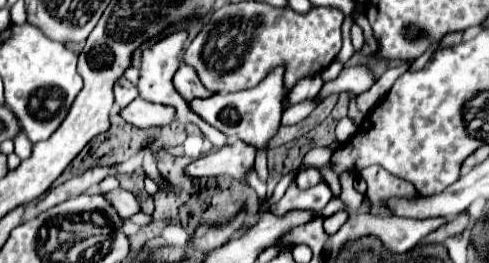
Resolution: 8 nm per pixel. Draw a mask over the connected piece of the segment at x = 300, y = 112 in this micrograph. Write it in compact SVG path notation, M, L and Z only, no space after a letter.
M309 99L309 101L303 101L303 103L299 103L299 105L293 105L293 107L285 109L281 125L295 125L295 123L303 121L303 119L313 111L315 105L317 105L315 99Z

